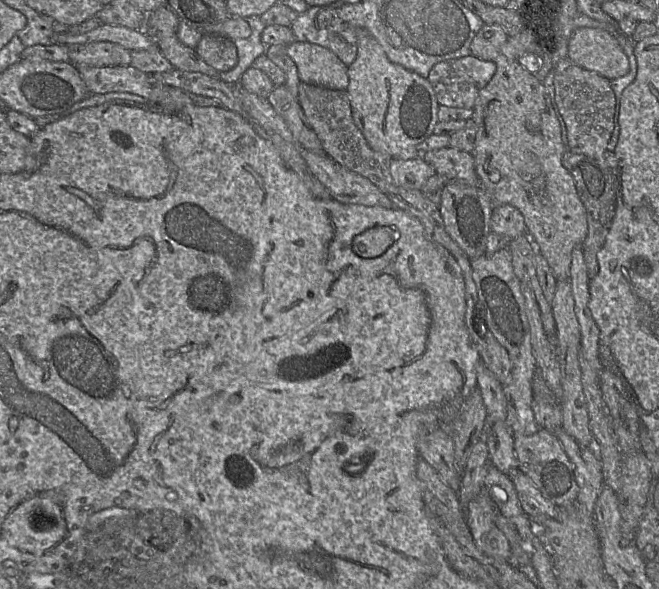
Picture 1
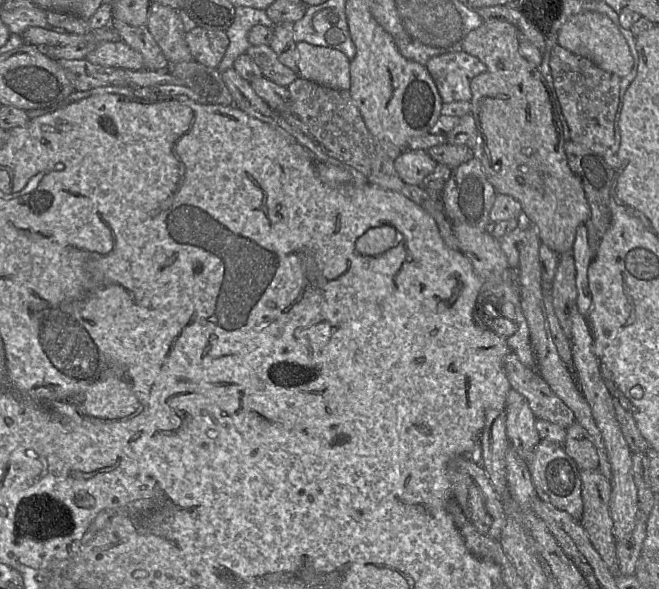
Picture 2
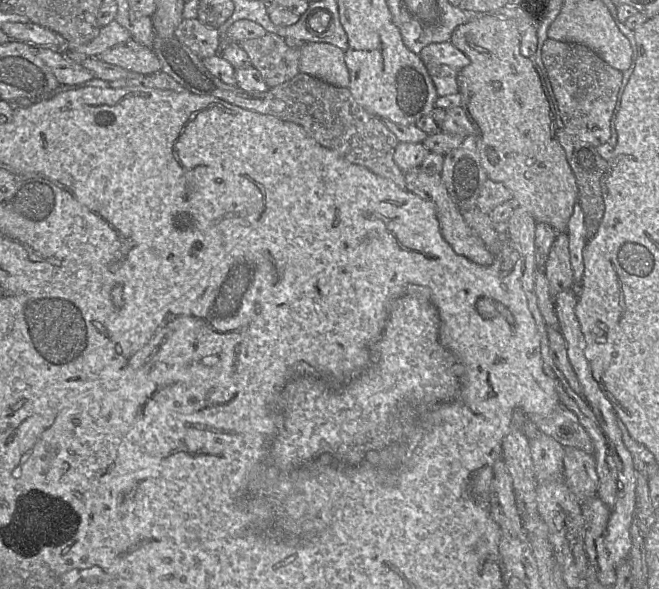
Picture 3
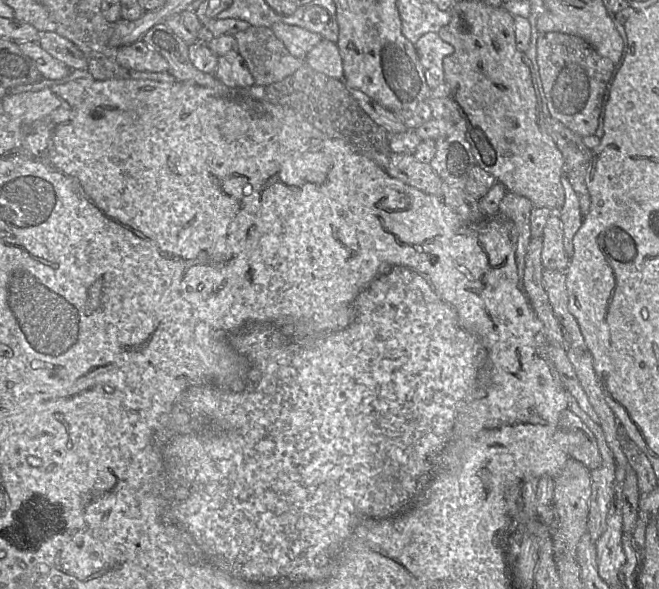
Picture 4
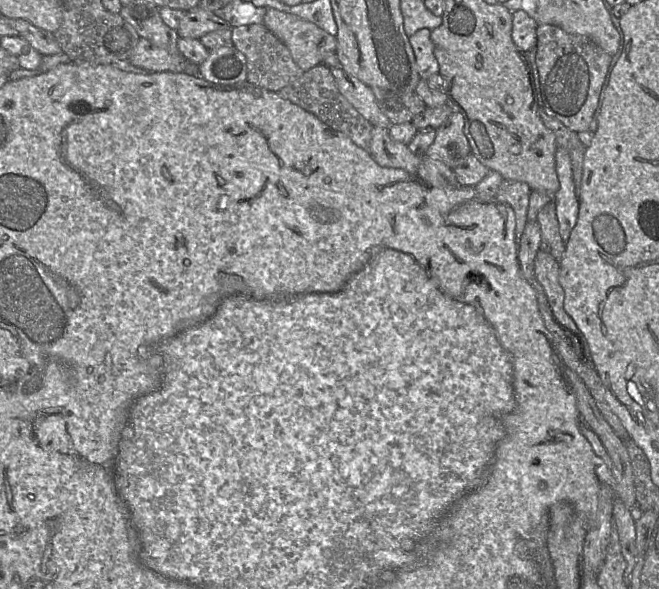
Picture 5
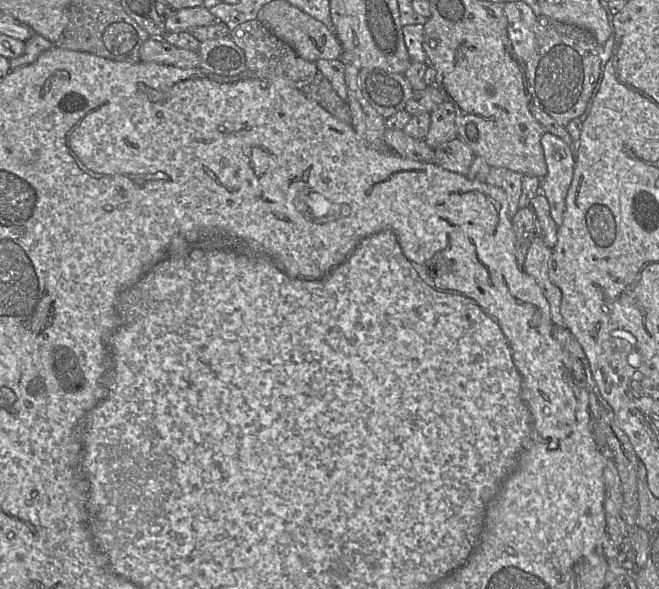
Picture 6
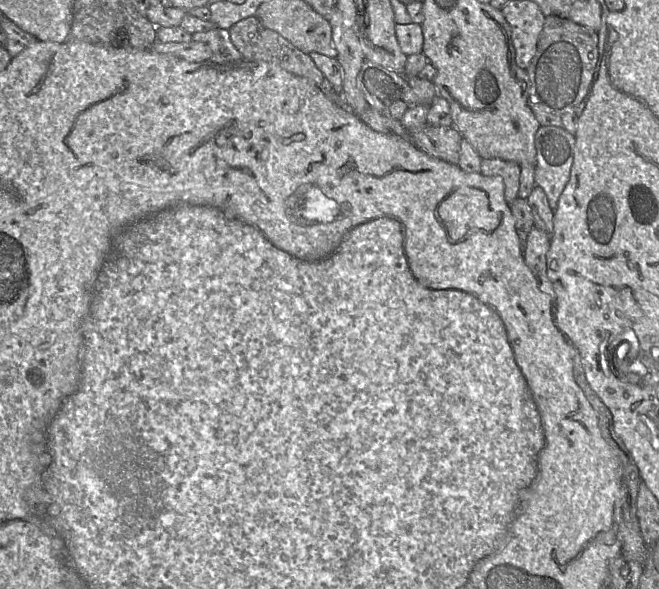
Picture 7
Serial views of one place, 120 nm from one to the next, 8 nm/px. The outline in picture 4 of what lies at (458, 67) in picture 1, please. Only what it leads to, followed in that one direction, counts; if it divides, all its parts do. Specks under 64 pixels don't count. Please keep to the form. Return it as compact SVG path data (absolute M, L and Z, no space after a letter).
M434 32L421 36L414 46L424 70L426 82L433 90L445 82L443 59L453 54L454 47Z

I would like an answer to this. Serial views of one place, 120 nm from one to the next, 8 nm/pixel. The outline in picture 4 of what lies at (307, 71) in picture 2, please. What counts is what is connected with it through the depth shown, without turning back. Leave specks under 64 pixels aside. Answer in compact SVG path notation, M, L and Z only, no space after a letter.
M322 40L307 53L305 65L329 77L344 81L343 61L336 43Z

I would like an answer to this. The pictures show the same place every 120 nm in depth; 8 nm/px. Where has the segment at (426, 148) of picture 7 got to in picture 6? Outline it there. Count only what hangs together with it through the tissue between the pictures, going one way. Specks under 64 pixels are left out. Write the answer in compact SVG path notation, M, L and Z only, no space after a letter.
M459 137L438 145L433 149L435 163L445 170L466 176L476 156L472 149Z

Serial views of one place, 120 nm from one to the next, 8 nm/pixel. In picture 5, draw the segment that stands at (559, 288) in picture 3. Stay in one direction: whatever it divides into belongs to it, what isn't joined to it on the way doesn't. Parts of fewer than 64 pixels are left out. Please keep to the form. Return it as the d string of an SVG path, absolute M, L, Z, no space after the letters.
M553 201L543 206L538 213L536 222L539 224L541 231L541 249L550 253L560 262L565 251L565 243L560 235Z

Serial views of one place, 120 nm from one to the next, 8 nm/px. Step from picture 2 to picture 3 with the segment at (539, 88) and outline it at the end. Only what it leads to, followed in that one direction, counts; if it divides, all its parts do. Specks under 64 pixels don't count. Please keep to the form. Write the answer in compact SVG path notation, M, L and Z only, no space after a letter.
M487 14L472 15L467 23L458 26L454 30L450 42L470 59L470 64L464 67L457 76L459 93L462 98L460 107L464 110L469 121L475 128L481 165L486 171L488 178L494 182L504 184L512 192L514 203L525 208L534 217L536 222L549 224L557 233L567 233L569 219L573 214L575 203L578 202L578 186L575 175L567 160L565 150L558 140L557 131L561 128L561 119L547 72L545 71L544 75L539 66L534 64L530 58L521 54L520 35L521 29L513 20Z

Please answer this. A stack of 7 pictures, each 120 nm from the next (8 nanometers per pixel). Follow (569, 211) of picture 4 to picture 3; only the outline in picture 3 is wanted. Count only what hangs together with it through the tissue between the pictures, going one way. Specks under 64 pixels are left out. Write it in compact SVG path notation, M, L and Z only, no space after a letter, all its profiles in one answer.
M576 202L574 205L573 214L568 222L567 235L569 238L570 261L574 274L573 289L578 296L581 291L584 273L583 249L588 242L584 211L579 202Z

